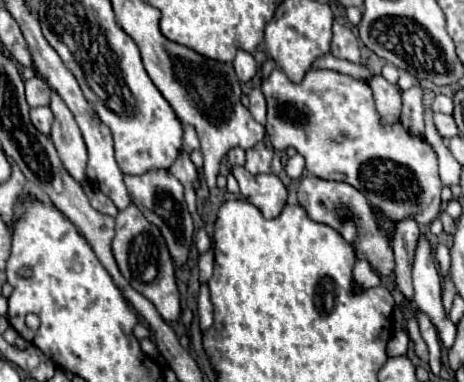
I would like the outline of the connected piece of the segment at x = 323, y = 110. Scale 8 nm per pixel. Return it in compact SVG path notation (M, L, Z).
M274 68L270 76L262 80L262 92L268 102L266 132L270 144L276 150L296 148L306 158L306 170L312 176L346 182L362 190L370 206L378 208L392 222L412 218L418 224L428 224L440 214L442 182L438 176L436 152L428 142L424 142L424 138L410 134L402 126L402 122L382 124L368 82L334 70L308 70L304 74L304 80L300 84L294 84L280 68Z

